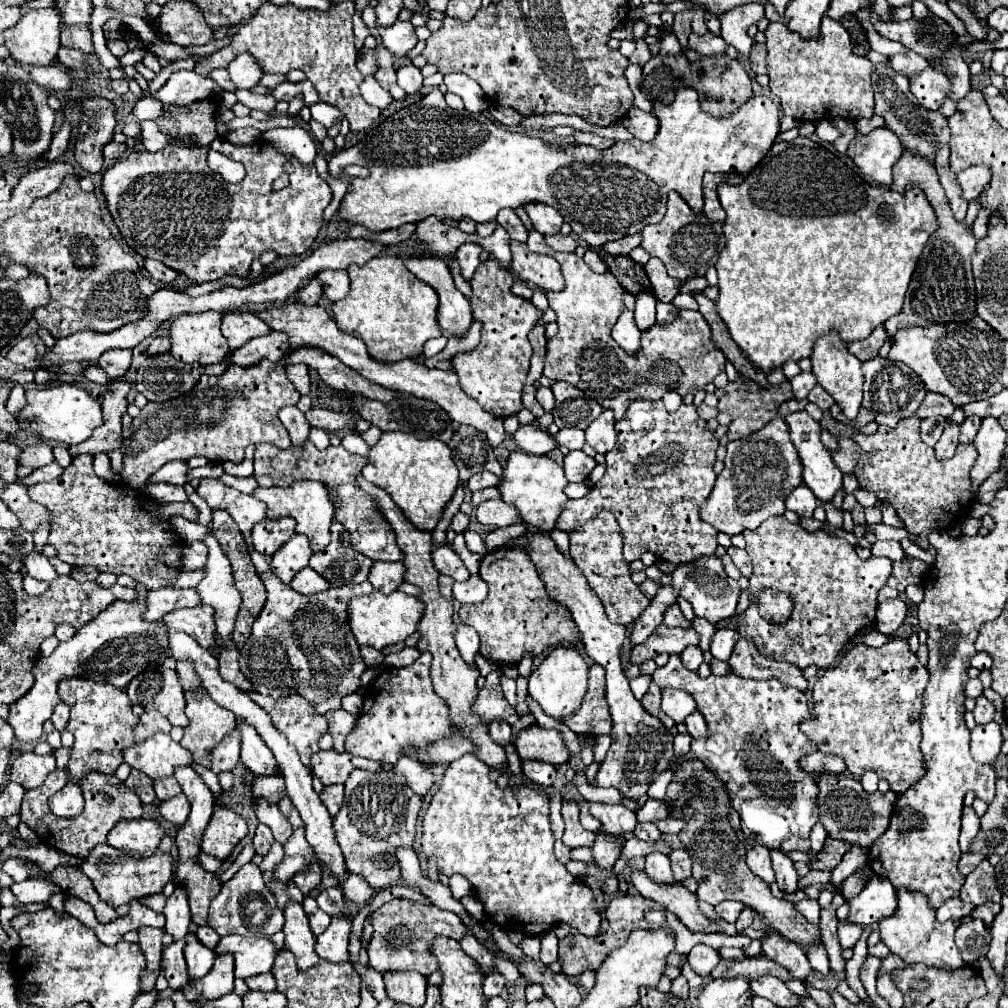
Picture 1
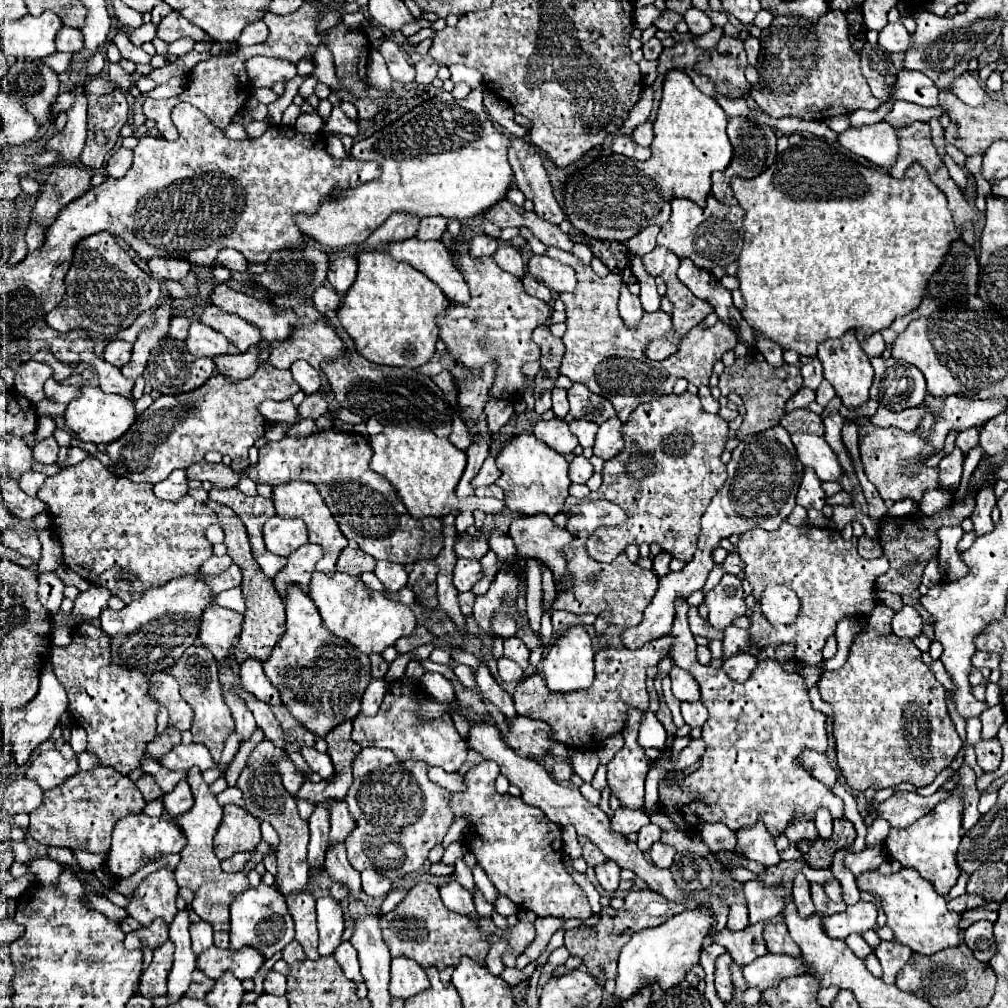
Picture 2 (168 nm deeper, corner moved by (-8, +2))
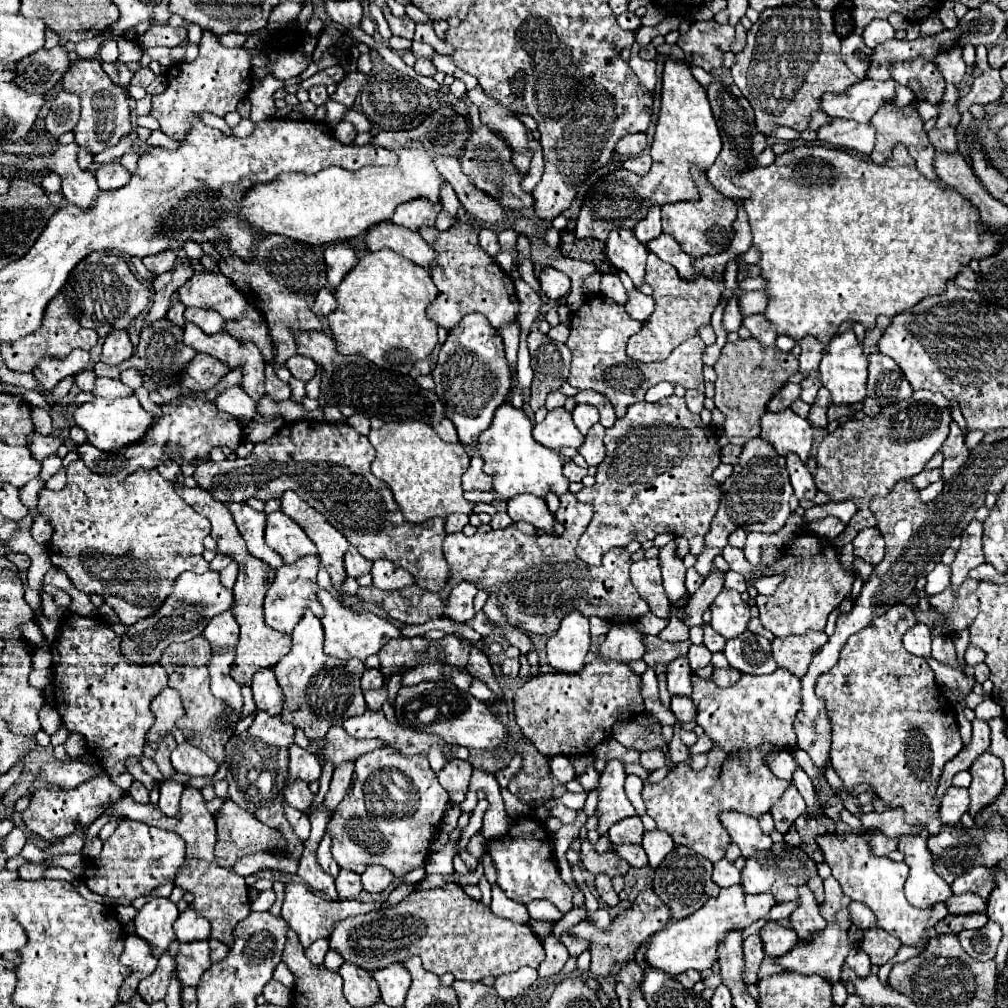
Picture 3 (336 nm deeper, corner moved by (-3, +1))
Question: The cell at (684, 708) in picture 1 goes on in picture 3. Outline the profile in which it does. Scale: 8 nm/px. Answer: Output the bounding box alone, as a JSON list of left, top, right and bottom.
[667,657,691,695]

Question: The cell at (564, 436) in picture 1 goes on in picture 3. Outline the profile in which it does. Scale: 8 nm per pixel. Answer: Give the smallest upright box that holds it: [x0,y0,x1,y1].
[573,405,599,435]

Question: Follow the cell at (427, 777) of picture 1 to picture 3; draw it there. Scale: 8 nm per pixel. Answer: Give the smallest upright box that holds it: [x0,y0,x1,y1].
[439,759,471,803]

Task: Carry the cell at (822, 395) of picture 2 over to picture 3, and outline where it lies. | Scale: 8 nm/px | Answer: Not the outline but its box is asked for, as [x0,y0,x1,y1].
[799,377,821,405]

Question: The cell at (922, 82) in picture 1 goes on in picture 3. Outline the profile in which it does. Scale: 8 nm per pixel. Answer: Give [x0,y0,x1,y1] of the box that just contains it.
[821,79,895,123]

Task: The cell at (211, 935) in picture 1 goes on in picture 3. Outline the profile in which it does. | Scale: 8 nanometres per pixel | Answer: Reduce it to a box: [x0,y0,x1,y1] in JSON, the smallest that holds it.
[209,939,227,963]

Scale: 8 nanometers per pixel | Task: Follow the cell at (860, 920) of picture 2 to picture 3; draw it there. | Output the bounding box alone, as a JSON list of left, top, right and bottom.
[777,909,851,983]

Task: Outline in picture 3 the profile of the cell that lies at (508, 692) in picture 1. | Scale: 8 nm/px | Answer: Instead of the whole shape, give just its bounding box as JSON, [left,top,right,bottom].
[501,659,521,679]

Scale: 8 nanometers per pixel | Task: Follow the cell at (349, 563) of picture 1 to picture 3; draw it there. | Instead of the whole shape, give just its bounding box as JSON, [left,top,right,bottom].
[345,545,371,577]

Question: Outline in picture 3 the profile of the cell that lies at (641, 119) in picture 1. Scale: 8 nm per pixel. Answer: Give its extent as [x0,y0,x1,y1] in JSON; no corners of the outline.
[615,133,647,157]

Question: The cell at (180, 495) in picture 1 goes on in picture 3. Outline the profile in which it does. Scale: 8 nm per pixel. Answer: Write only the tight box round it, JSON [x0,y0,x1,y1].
[157,461,181,481]

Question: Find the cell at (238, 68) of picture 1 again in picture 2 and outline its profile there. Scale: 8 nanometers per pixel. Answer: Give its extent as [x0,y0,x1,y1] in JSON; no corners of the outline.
[246,56,296,88]

